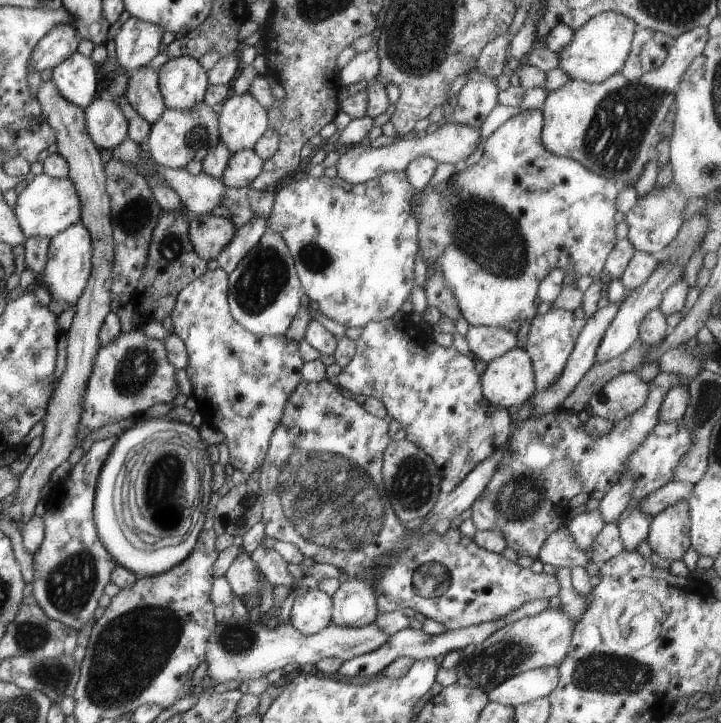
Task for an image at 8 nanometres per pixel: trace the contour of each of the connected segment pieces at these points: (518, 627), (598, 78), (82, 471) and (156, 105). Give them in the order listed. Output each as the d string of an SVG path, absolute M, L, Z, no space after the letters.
M561 606L546 607L546 610L536 616L526 616L522 620L507 624L486 638L476 652L466 656L455 667L458 673L458 684L478 687L488 694L504 680L523 671L539 667L560 667L569 652L570 640L576 625Z
M605 11L589 18L586 24L574 32L572 41L558 53L558 67L570 79L595 84L605 82L624 67L636 29L631 19L615 11Z
M119 435L108 436L104 440L89 443L86 446L84 457L75 466L72 466L68 476L53 484L51 493L46 498L46 512L43 515L44 540L32 556L34 571L32 594L34 594L36 602L42 606L44 614L48 618L66 624L74 630L80 630L90 618L93 617L94 620L94 611L98 608L98 599L104 594L104 588L110 584L111 574L117 565L114 557L106 550L100 540L94 522L93 504L101 468L118 438Z
M147 66L132 72L124 98L127 104L151 126L167 110L159 88L159 74Z

